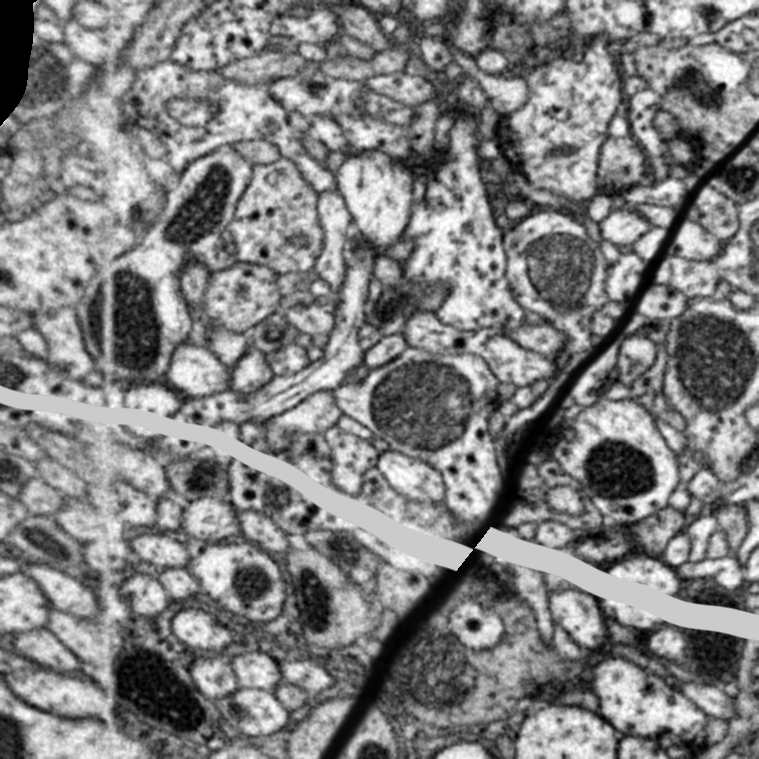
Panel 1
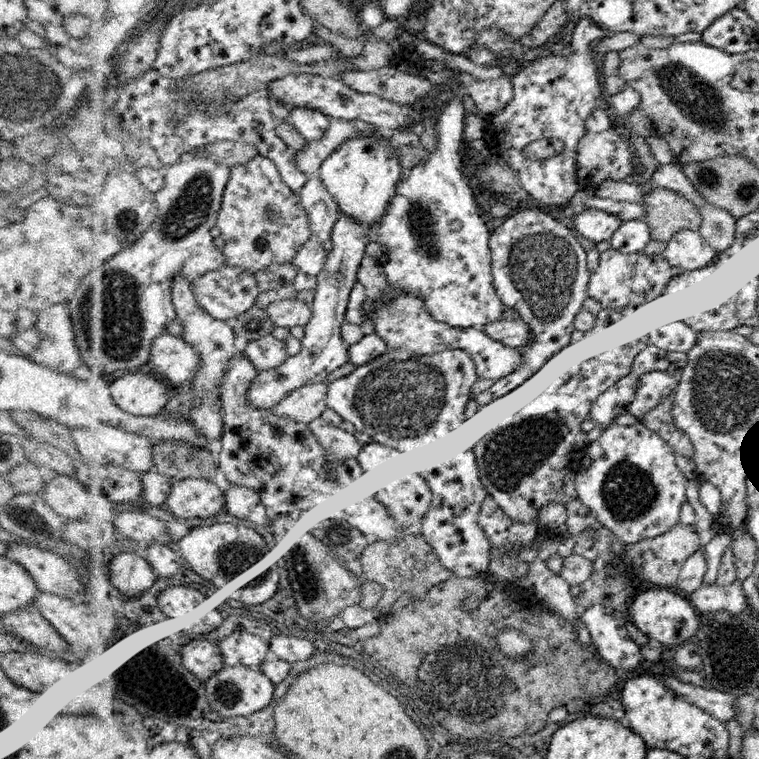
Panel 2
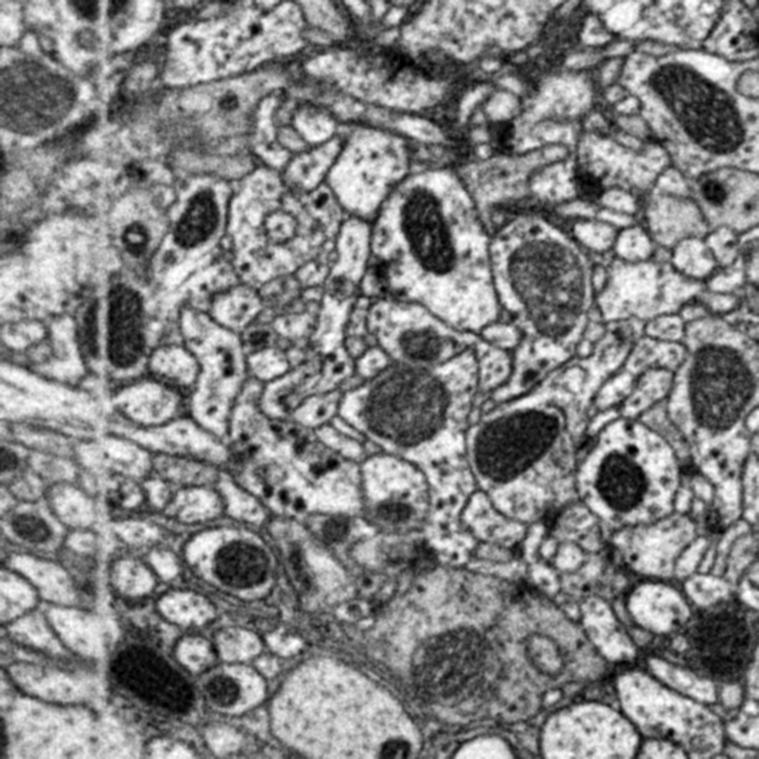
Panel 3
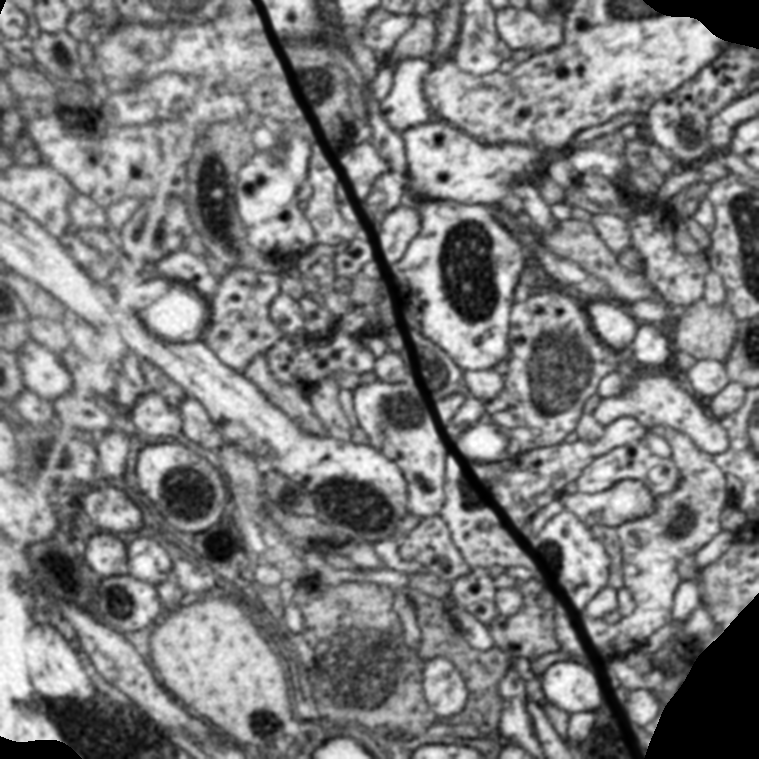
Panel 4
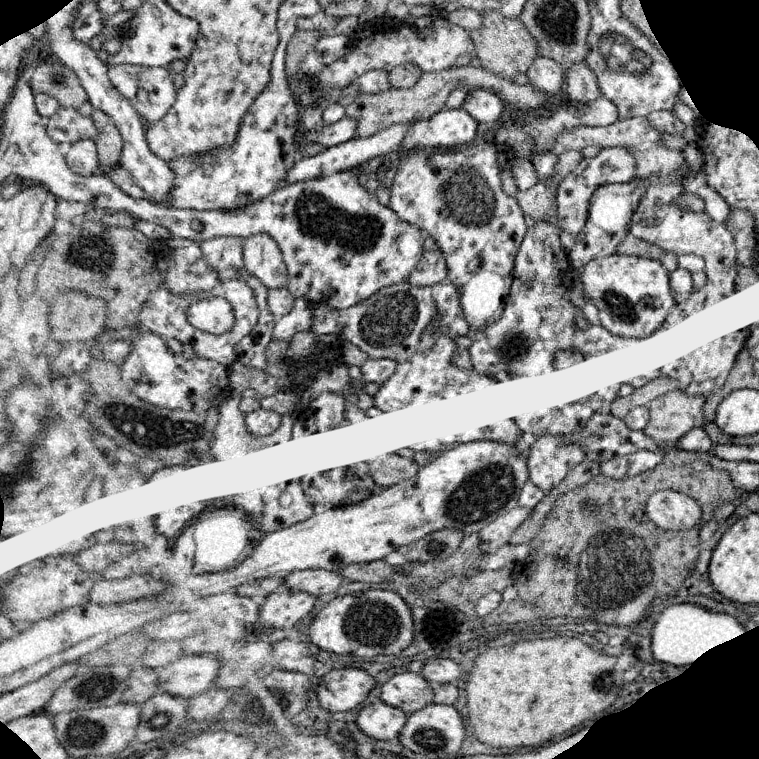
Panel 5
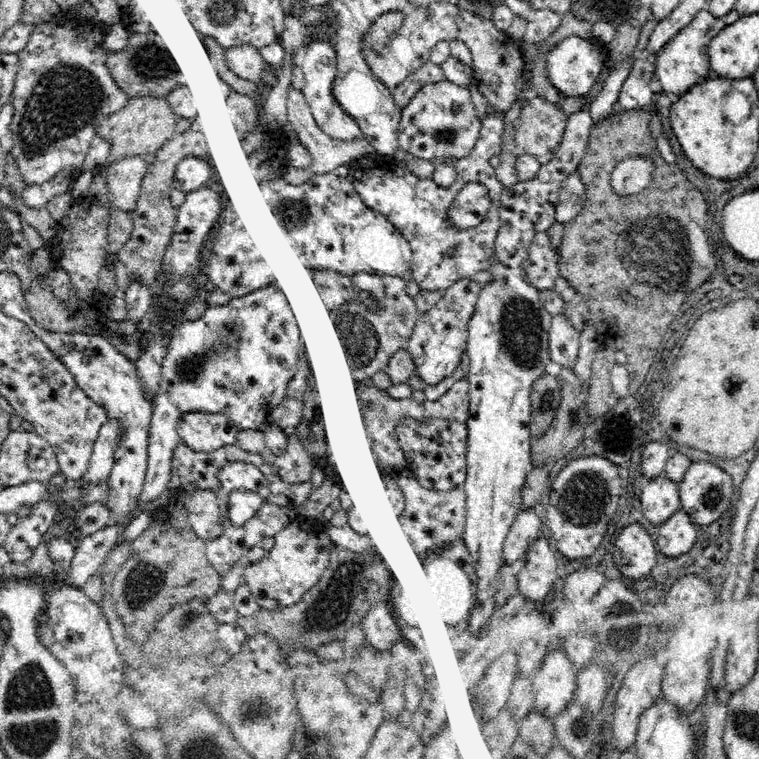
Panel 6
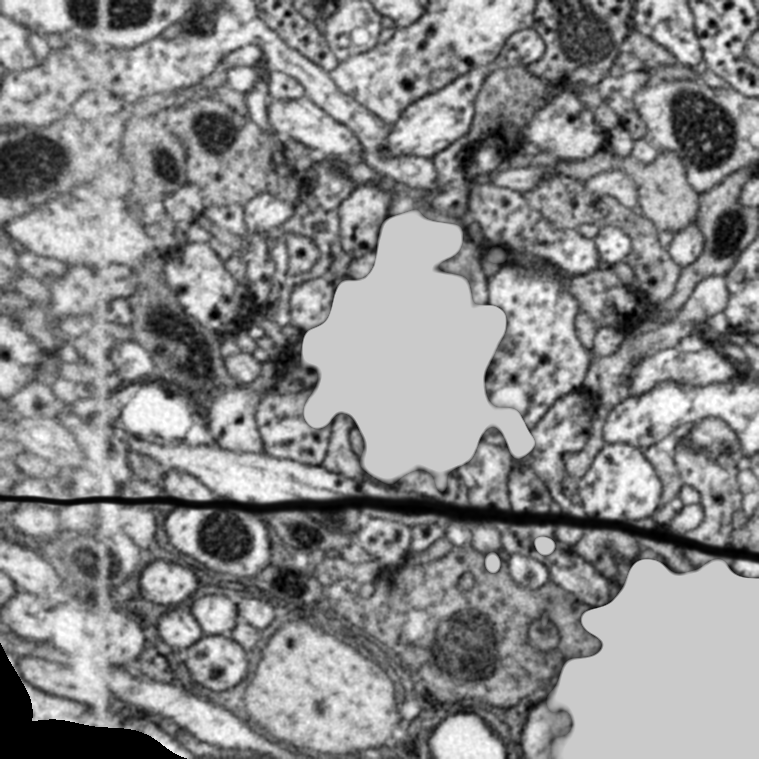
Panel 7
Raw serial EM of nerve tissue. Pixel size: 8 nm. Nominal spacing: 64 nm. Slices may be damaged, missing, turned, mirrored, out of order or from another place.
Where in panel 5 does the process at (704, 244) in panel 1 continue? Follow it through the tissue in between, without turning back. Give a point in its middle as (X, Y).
(546, 74)

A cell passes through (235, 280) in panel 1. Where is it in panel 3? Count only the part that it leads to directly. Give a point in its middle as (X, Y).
(238, 309)

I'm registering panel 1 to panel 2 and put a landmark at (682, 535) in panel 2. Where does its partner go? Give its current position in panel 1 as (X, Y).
(671, 513)

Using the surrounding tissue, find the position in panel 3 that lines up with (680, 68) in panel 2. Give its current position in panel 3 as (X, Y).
(684, 74)

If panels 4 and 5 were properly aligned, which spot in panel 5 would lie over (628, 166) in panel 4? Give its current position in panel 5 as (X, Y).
(330, 36)

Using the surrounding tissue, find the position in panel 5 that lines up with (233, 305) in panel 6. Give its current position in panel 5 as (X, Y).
(387, 215)

